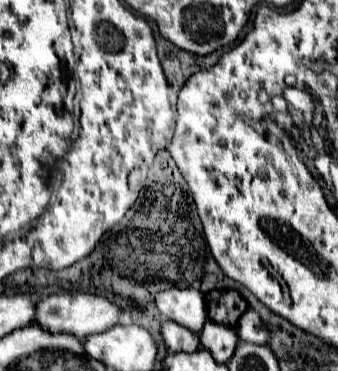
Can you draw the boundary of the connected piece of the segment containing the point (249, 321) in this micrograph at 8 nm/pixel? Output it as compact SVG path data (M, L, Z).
M250 308L250 310L246 310L246 314L242 314L242 318L238 320L238 336L240 336L240 340L244 340L244 342L266 344L266 342L270 340L270 330L264 326L260 314Z

